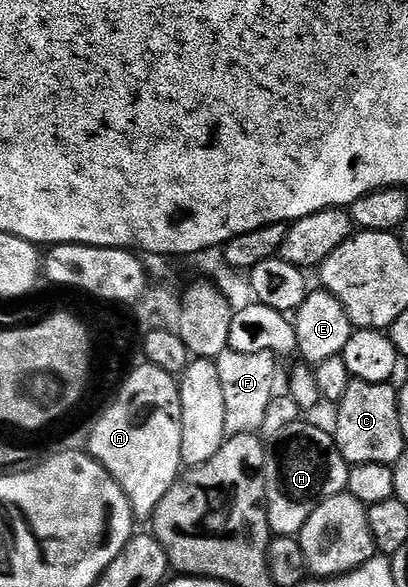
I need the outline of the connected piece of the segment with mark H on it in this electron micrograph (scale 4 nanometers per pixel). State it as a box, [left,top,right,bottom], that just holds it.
[266,422,350,537]

